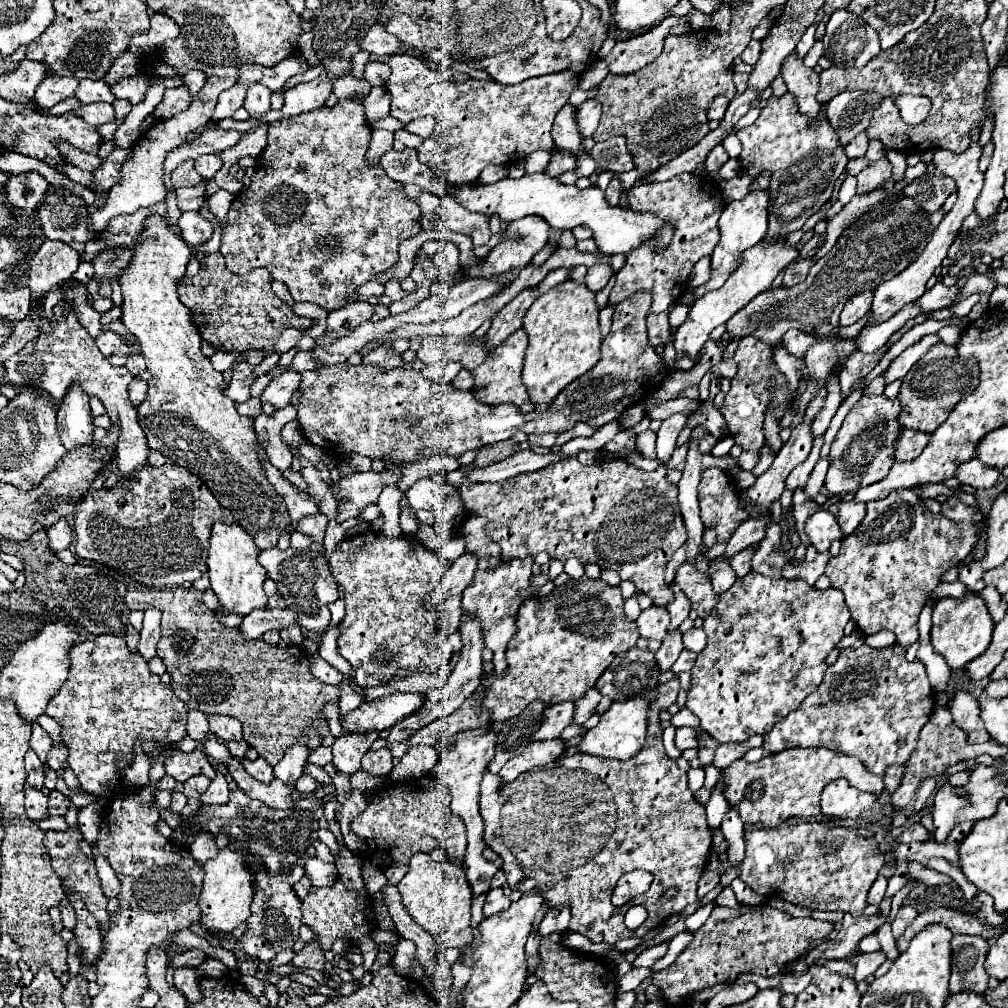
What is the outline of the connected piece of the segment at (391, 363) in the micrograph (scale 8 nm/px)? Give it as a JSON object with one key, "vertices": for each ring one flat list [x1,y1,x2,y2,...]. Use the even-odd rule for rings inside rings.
{"vertices":[[379,346,379,348,375,348,363,356,363,366,367,366,367,364,377,364,385,370,393,370,393,368,403,366,403,360,389,346]]}

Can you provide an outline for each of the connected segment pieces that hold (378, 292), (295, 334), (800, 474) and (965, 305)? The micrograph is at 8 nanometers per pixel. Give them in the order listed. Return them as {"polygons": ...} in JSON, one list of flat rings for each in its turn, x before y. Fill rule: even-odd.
{"polygons":[[[369,280,367,284,363,284,361,288,359,288,359,294,355,296,355,298,351,298,351,300,367,300,369,296,383,296,385,294,385,284,381,284,381,282,377,282,377,280]],[[287,328,281,336,279,336,279,342,273,346,273,352,277,352,277,354,283,354,283,352,287,352,287,350,291,350,297,342,299,342,299,338,303,336,303,332,301,330,295,330,295,328]],[[821,440,819,442,815,442,813,444,813,450,811,450,811,456,809,456,809,460,805,462,805,464,801,464,801,466,797,466,797,468,793,468,793,472,787,476,787,488,789,490,793,490,793,488,797,488,797,486,805,486,805,482,807,482,807,474,813,470,813,466,815,466,815,462,819,460,819,452,821,452]],[[973,294,973,296,969,296,967,300,963,300,961,304,953,306,951,312,953,312,955,318,963,318,963,316,967,316,967,314,971,312,971,308,973,308,977,302,979,302,979,294]]]}

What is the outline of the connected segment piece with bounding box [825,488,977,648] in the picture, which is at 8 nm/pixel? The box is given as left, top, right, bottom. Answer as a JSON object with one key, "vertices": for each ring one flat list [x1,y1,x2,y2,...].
{"vertices":[[899,488,893,490,887,498,875,500,867,504,867,516,859,524,859,528,841,540,839,556,833,556,827,562,825,574,831,580,831,586,845,594,845,602,851,610,851,618,863,630,863,634,875,634,879,630,891,630,897,636,897,644,909,648,917,642,917,620,919,612,925,606,929,594,937,584,941,584,941,576,955,564,963,562,971,552,977,540,975,522,957,524,947,520,945,516,933,516,925,502,911,490]]}

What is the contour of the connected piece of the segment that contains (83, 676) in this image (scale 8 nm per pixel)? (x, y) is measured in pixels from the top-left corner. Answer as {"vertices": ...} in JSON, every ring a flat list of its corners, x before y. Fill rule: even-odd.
{"vertices":[[99,634,95,638,77,642,69,650,71,668,69,678,61,686,61,690,47,704,45,714,59,722,63,728,63,738,69,748,69,768,75,772,81,788,87,794,97,798,107,796,109,788,115,788,121,782,127,768,135,762,135,742,157,742,159,746,169,746,187,736,187,712,189,708,173,694,169,684,163,684,159,676,155,676,147,660,139,652,129,652,125,640,117,634]]}

